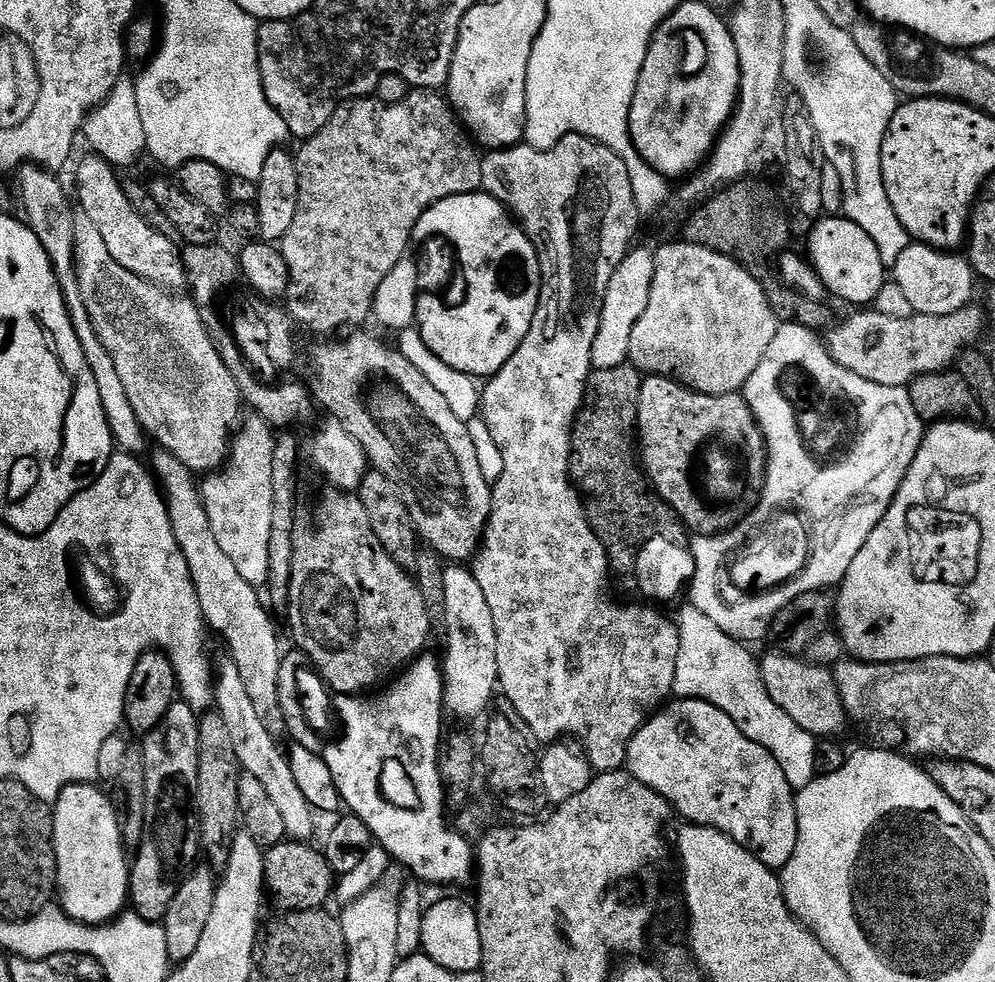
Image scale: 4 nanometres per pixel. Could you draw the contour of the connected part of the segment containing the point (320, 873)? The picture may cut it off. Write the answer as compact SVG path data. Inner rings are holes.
M286 838L281 844L275 844L264 854L264 886L269 897L276 899L276 904L284 912L305 912L311 908L323 909L327 900L334 896L334 873L330 862L326 862L323 851L319 847L311 848L308 842Z

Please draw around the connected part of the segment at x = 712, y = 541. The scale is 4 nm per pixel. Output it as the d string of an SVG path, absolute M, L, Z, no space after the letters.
M842 530L838 542L831 550L813 549L809 553L809 558L803 571L796 576L795 582L789 582L781 587L773 588L763 594L753 595L751 598L744 598L741 604L723 604L720 601L720 592L716 589L716 575L720 572L720 563L724 560L724 539L723 535L703 537L702 544L708 549L695 549L696 569L690 583L692 590L691 607L702 610L710 622L714 622L724 631L727 636L732 636L735 640L749 642L748 640L760 640L769 635L772 627L772 620L786 606L798 598L801 594L810 593L814 590L813 586L820 590L828 590L837 587L844 580L846 571L849 570L851 562L857 558L862 550L864 534L856 534L854 530Z

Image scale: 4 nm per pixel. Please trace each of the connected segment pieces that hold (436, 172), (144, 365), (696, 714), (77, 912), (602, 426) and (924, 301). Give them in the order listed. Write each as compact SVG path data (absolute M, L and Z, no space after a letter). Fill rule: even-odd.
M412 90L408 97L402 102L387 104L375 98L357 98L355 100L343 101L337 107L336 112L314 134L309 140L303 141L299 145L300 152L295 153L296 169L298 170L298 214L294 214L294 222L290 225L290 230L284 235L282 241L282 251L286 258L286 266L290 270L290 286L286 297L286 311L297 325L300 324L308 332L317 332L320 338L328 338L331 332L336 332L339 328L351 329L353 326L360 326L364 319L373 315L372 303L376 297L378 286L398 266L400 260L405 259L408 243L414 240L412 231L414 226L418 226L418 218L430 210L438 202L442 202L451 196L465 196L471 192L478 192L482 189L482 156L478 151L471 135L462 127L457 115L452 111L447 99L436 90Z
M81 211L76 212L74 242L76 243L78 290L82 292L82 302L86 304L86 314L90 314L90 322L94 322L94 330L102 342L102 346L106 346L106 350L110 350L110 354L114 358L114 366L126 386L126 394L130 397L130 406L134 406L134 414L138 414L138 422L151 439L153 436L160 443L157 445L163 451L171 453L174 458L178 458L178 462L182 462L192 473L211 474L217 471L227 461L234 429L241 423L240 408L242 409L242 401L238 382L234 382L230 370L226 370L226 362L222 362L222 358L218 358L218 350L214 350L214 342L210 342L210 334L206 334L204 323L196 305L192 303L191 299L184 297L183 300L180 294L173 294L171 291L159 288L156 284L138 278L138 274L130 274L130 270L126 270L126 266L118 266L118 262L114 262L114 258L110 258L110 250L106 250L106 242L102 242L102 234L98 234L94 222L90 222L90 218L86 218L86 214Z
M676 698L665 703L659 711L649 716L647 722L634 734L634 738L628 744L626 768L634 778L638 778L638 782L642 782L653 788L658 794L662 794L662 798L666 798L679 815L681 812L685 816L683 819L687 823L701 824L726 834L734 842L738 842L738 846L742 846L747 852L758 857L767 868L783 870L786 862L790 862L790 858L794 854L794 846L798 846L796 792L790 786L790 782L786 782L786 774L782 774L782 766L778 766L778 762L774 762L774 754L770 754L770 750L762 750L762 746L758 746L758 742L750 742L750 738L746 738L746 734L742 734L742 730L738 730L738 726L734 726L734 718L730 718L730 714L718 710L718 706L705 700L689 700L687 698Z
M95 783L66 786L52 808L59 907L71 920L93 926L115 920L130 900L130 860L121 832L122 816L111 795L96 787Z
M631 362L595 369L588 380L584 405L576 416L576 423L572 425L570 475L582 489L585 511L597 538L609 550L615 549L616 544L627 544L632 550L638 550L656 537L666 538L680 545L687 545L690 539L676 511L656 495L643 467L638 463L638 444L634 437L638 432L638 398L641 383L642 373Z
M910 242L898 262L891 265L894 283L902 286L910 306L914 306L917 314L922 316L945 316L969 307L973 303L972 291L978 285L978 277L972 271L972 265L963 255L952 250L932 248L929 244Z

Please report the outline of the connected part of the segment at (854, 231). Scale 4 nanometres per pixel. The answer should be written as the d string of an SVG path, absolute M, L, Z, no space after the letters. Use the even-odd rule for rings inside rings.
M840 214L825 215L813 224L816 225L808 236L806 256L818 278L822 278L833 297L856 304L852 306L871 305L886 282L886 265L878 254L878 246L874 246L874 238L862 226Z

